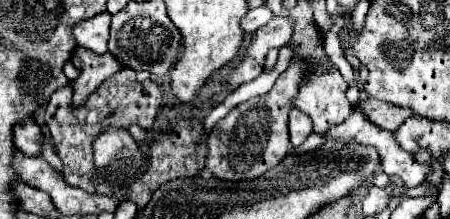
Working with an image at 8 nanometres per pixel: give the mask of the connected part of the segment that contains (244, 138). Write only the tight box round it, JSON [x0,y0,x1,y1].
[207,62,307,182]

